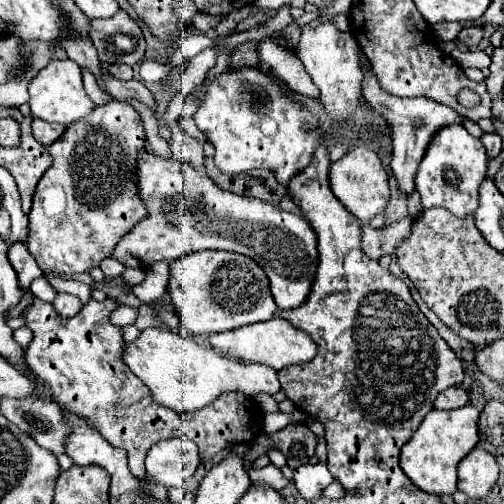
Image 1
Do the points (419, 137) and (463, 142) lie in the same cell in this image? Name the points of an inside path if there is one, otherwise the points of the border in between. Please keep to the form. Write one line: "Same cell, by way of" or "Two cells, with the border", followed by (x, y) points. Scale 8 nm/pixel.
Two cells, with the border (416, 190), (416, 172), (433, 135), (441, 127), (446, 127), (453, 123), (462, 124)

